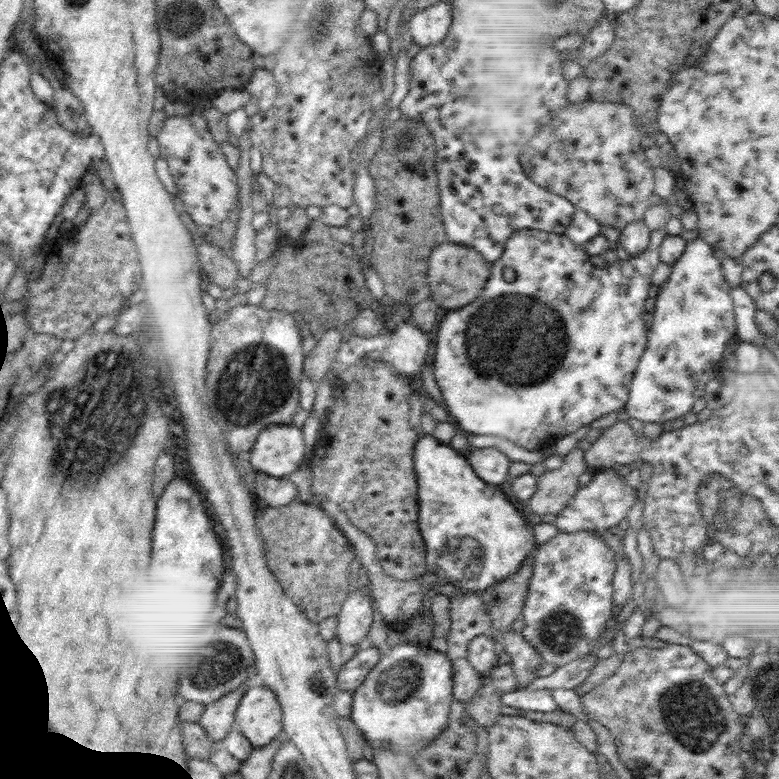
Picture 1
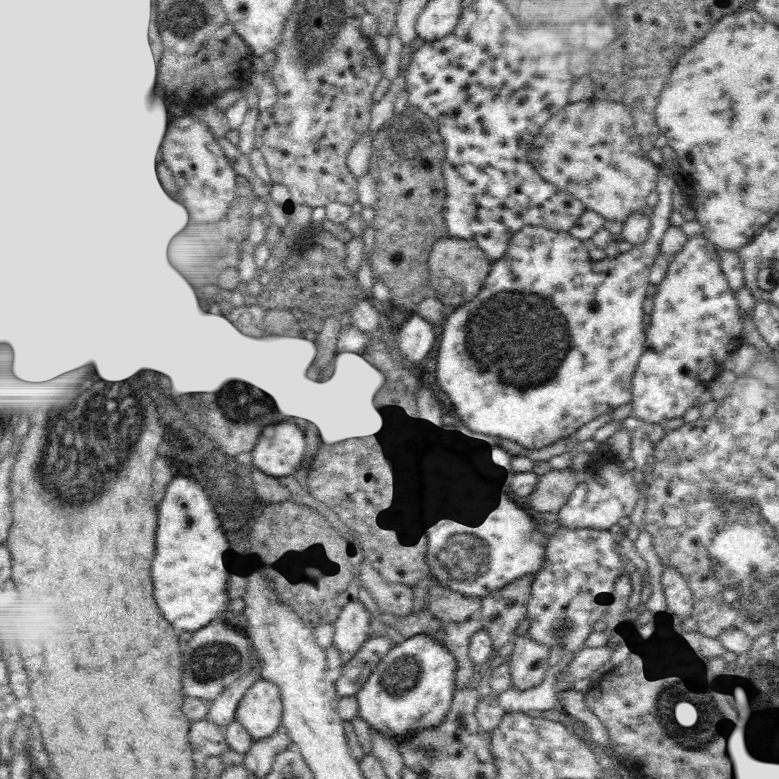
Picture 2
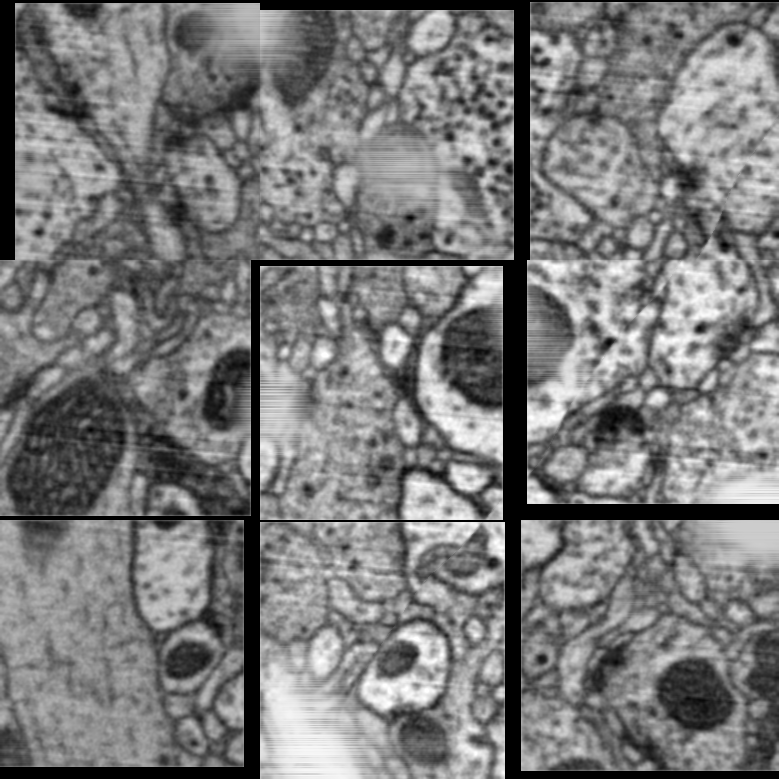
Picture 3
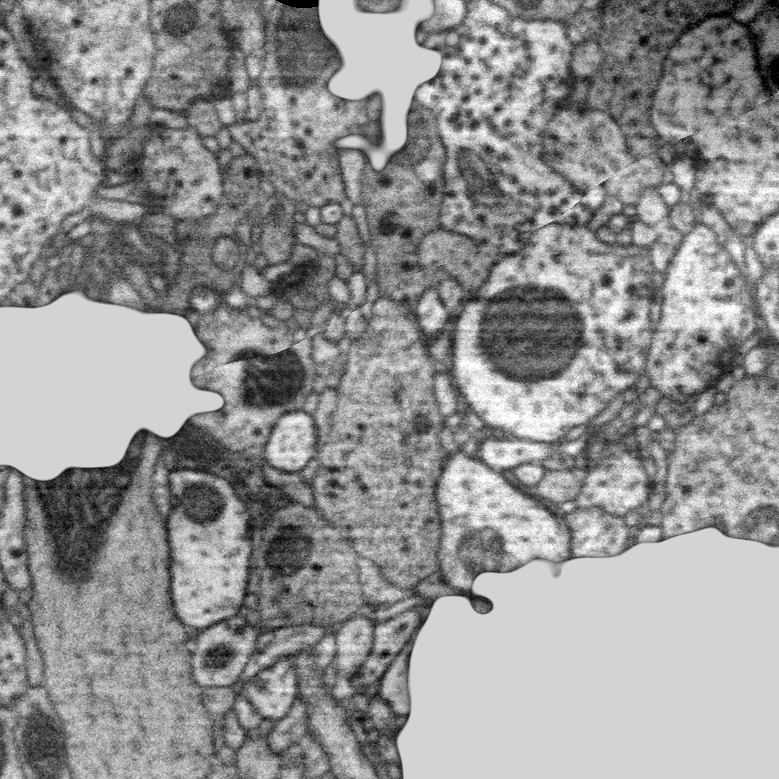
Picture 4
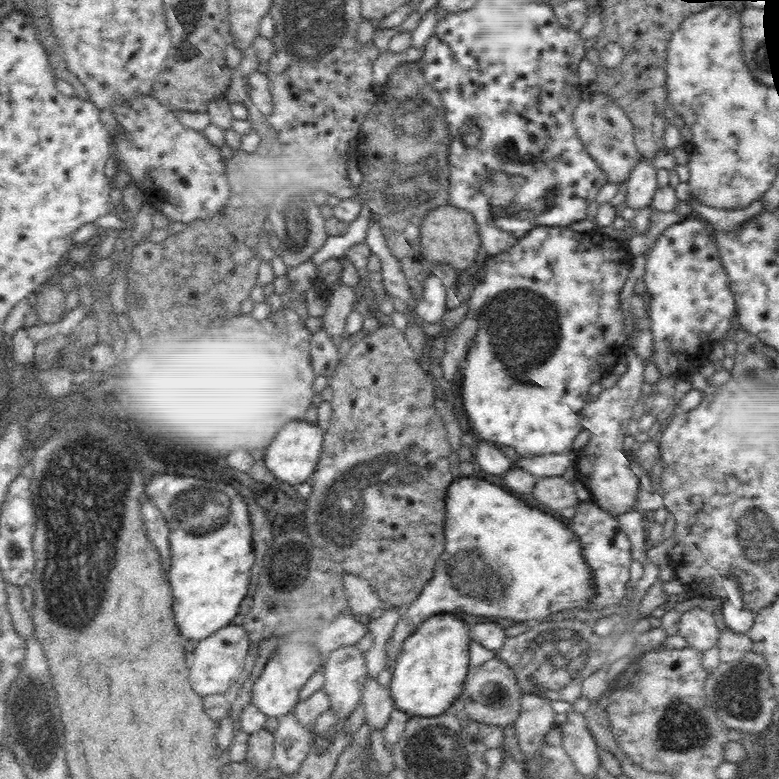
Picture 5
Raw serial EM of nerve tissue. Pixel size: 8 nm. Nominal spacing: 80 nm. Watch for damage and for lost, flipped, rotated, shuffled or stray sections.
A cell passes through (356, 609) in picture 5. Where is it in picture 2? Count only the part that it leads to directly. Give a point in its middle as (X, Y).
(399, 600)

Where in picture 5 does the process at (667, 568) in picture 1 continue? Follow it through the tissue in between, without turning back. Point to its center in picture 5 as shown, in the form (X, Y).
(698, 627)

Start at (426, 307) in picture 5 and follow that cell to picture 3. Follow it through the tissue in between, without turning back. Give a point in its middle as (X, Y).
(394, 344)

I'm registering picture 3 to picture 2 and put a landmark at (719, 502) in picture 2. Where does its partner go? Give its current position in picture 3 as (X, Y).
(734, 474)

